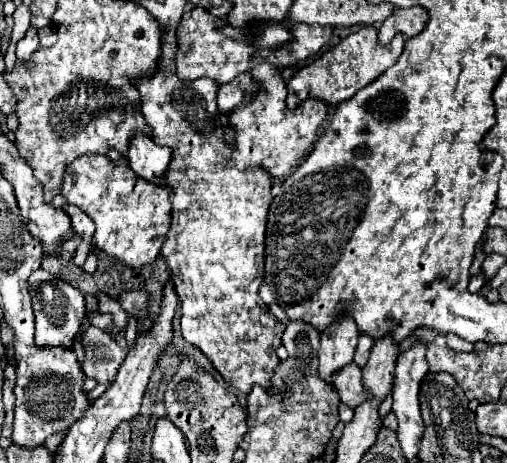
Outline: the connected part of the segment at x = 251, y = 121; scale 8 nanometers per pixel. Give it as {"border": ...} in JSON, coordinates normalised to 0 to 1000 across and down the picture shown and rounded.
{"border":[[[515,136],[491,156],[515,181],[515,199],[495,220],[483,212],[483,220],[452,251],[452,272],[464,285],[456,346],[467,367],[491,367],[507,359],[538,384],[570,380],[570,371],[586,363],[590,346],[602,341],[625,302],[625,276],[641,263],[645,225],[629,216],[602,216],[590,233],[570,238],[564,233],[568,194],[544,147],[531,136]]]}

